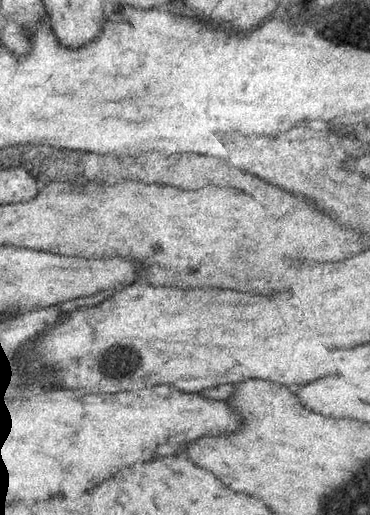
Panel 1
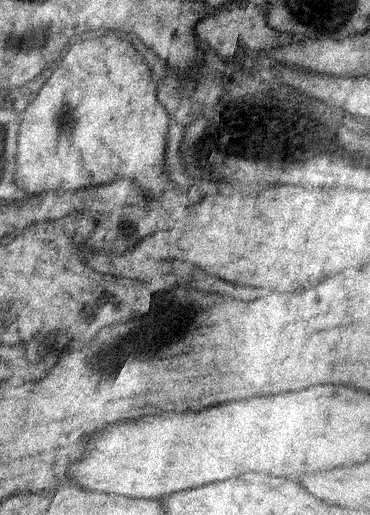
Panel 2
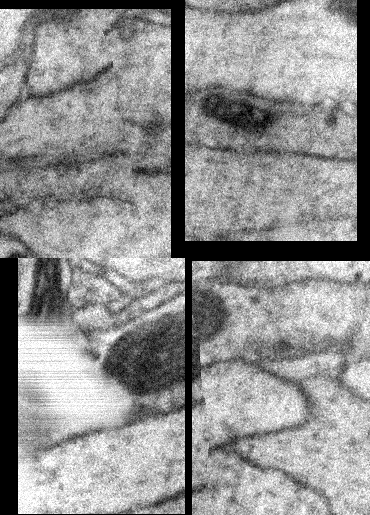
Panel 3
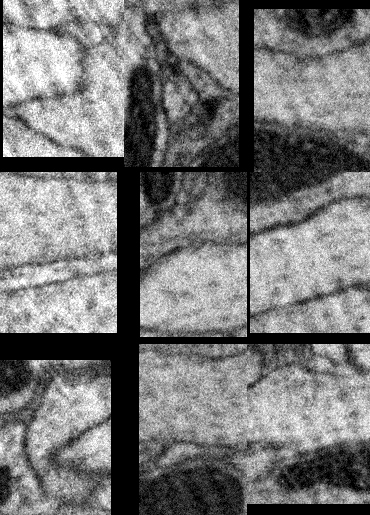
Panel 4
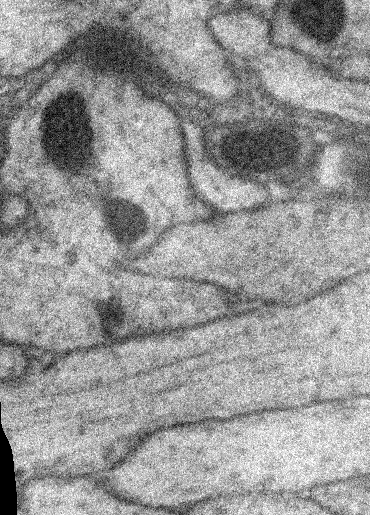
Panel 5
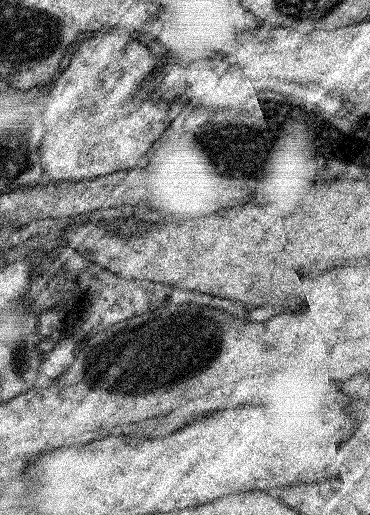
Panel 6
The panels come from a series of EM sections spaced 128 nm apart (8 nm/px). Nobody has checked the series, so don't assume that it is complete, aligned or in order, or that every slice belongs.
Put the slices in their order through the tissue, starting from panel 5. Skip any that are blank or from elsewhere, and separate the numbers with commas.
5, 2, 6, 4, 3, 1

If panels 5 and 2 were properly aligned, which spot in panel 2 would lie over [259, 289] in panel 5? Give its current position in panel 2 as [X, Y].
[264, 278]

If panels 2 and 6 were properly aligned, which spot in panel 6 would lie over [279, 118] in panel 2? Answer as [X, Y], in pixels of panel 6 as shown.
[271, 114]

